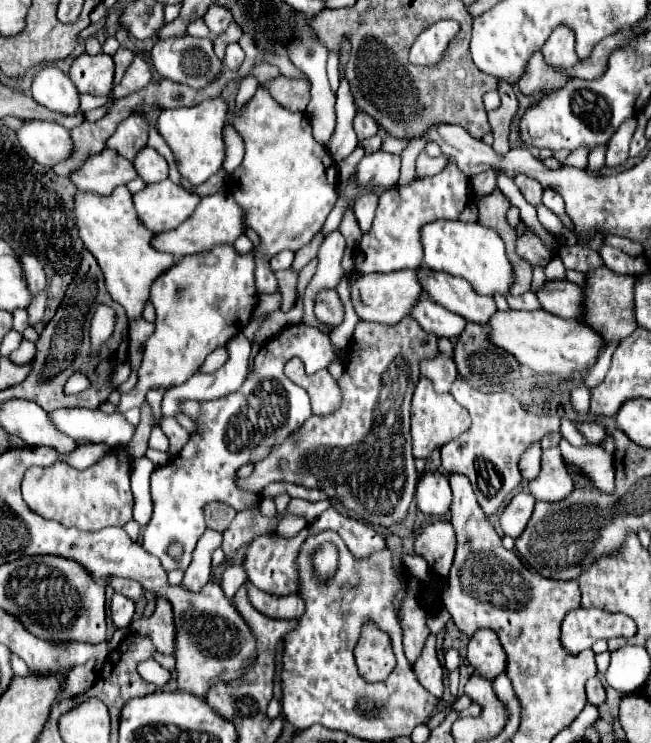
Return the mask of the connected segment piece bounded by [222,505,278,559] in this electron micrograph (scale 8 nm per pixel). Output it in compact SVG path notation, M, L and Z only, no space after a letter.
M258 505L238 511L230 527L224 531L222 549L226 553L226 559L232 557L240 547L246 547L254 537L276 531L276 523L278 523L278 515L264 517L262 513L258 513Z

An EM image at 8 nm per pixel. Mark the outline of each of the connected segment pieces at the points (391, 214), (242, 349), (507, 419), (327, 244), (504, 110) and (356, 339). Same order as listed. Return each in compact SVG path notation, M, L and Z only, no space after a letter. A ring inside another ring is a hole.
M448 159L446 169L434 177L418 177L396 191L384 191L378 199L374 225L384 229L384 235L362 235L358 249L354 251L354 275L366 275L376 271L416 269L422 265L420 227L436 219L458 219L466 207L468 179L458 171L453 159Z
M238 333L234 339L230 339L230 343L226 343L228 347L228 361L216 369L214 373L196 373L192 375L186 383L178 385L178 387L170 387L166 393L164 393L164 399L162 399L161 409L164 417L176 417L176 413L182 411L182 405L186 401L212 401L212 399L218 399L218 397L224 397L224 395L230 395L234 391L238 391L238 387L242 385L242 381L246 379L246 371L248 371L248 361L250 361L250 351L252 351L252 345L250 341L246 339L244 333Z
M460 379L452 385L450 393L462 407L470 411L472 427L442 447L442 465L448 471L466 475L480 507L484 507L486 515L492 515L496 507L502 505L506 495L522 481L518 457L530 443L540 441L546 433L560 431L560 417L528 413L510 393L482 393L468 387Z
M334 229L332 233L328 233L326 241L322 243L320 251L318 251L318 269L316 269L316 275L312 277L310 285L306 287L304 291L304 317L302 317L302 323L308 325L308 327L314 327L322 333L330 333L326 329L326 325L322 325L316 315L314 315L314 295L318 295L320 289L324 287L336 287L340 277L344 275L342 267L340 267L340 261L342 261L342 255L344 255L344 237L338 229Z
M502 83L498 85L498 93L502 97L502 105L496 111L488 113L488 121L492 125L492 135L494 135L494 145L492 149L498 155L506 155L506 151L510 151L508 147L508 131L510 131L510 121L518 111L518 101L514 95L514 87L512 83Z
M402 319L402 323L396 325L358 321L350 341L350 359L344 363L344 373L338 379L342 391L338 411L334 411L334 415L312 415L282 447L276 447L266 459L256 463L250 477L236 479L236 485L242 491L260 493L262 487L272 481L290 481L322 489L330 499L342 501L344 507L374 527L392 527L404 521L418 483L410 443L410 401L420 379L420 363L440 353L436 341L438 337L422 331L414 319Z

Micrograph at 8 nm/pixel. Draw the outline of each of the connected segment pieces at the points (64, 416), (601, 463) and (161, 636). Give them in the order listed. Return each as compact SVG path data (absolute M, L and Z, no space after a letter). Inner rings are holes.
M60 409L50 413L54 425L72 439L86 439L90 443L104 443L108 447L124 447L134 435L124 415L108 415L100 409Z
M562 438L559 448L563 459L576 468L577 471L588 475L600 491L614 491L614 457L598 445L577 448Z
M158 597L154 613L150 617L140 617L132 621L130 631L138 631L140 635L146 635L160 653L172 655L174 653L174 621L172 621L170 601Z

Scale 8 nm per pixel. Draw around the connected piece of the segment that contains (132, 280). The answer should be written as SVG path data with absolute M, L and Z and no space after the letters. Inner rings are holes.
M124 185L116 187L110 195L78 191L74 195L74 217L84 247L96 257L98 265L102 267L110 297L126 309L130 319L140 317L142 307L148 301L152 281L174 263L174 257L170 253L152 249L150 239L154 237L154 233L142 227L142 223L138 221L132 205L132 193Z

